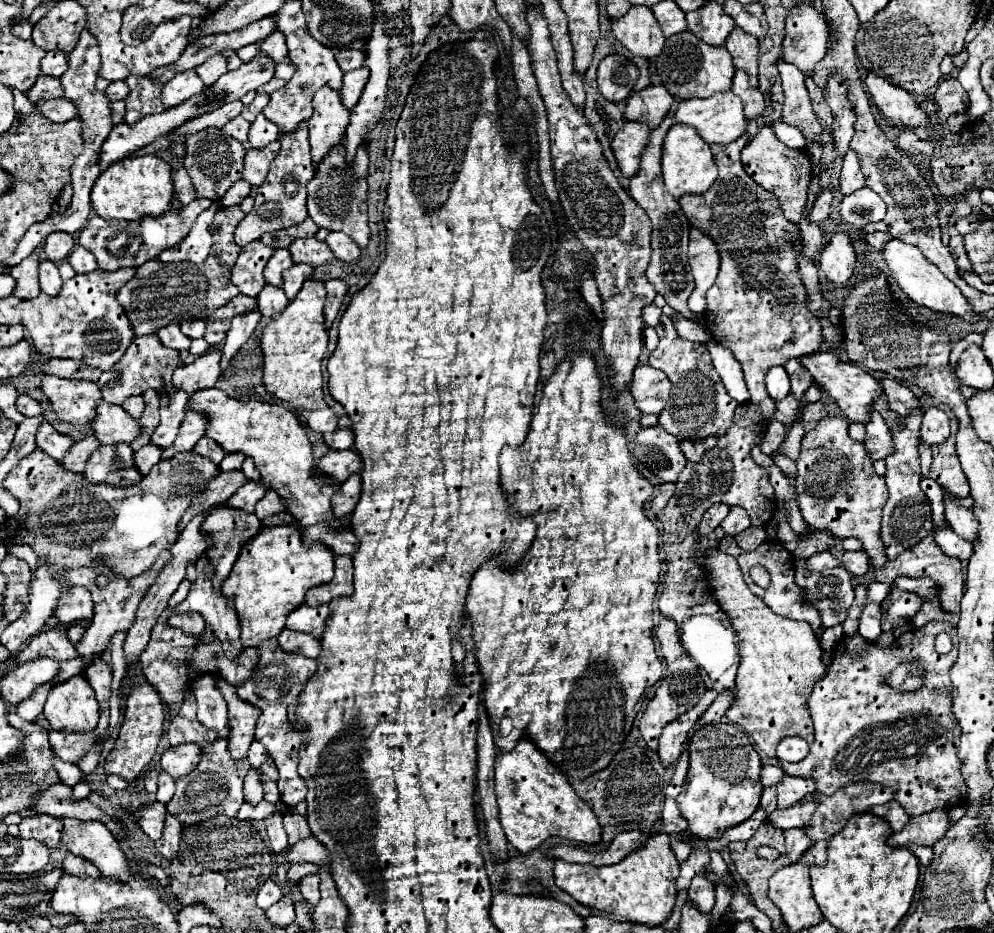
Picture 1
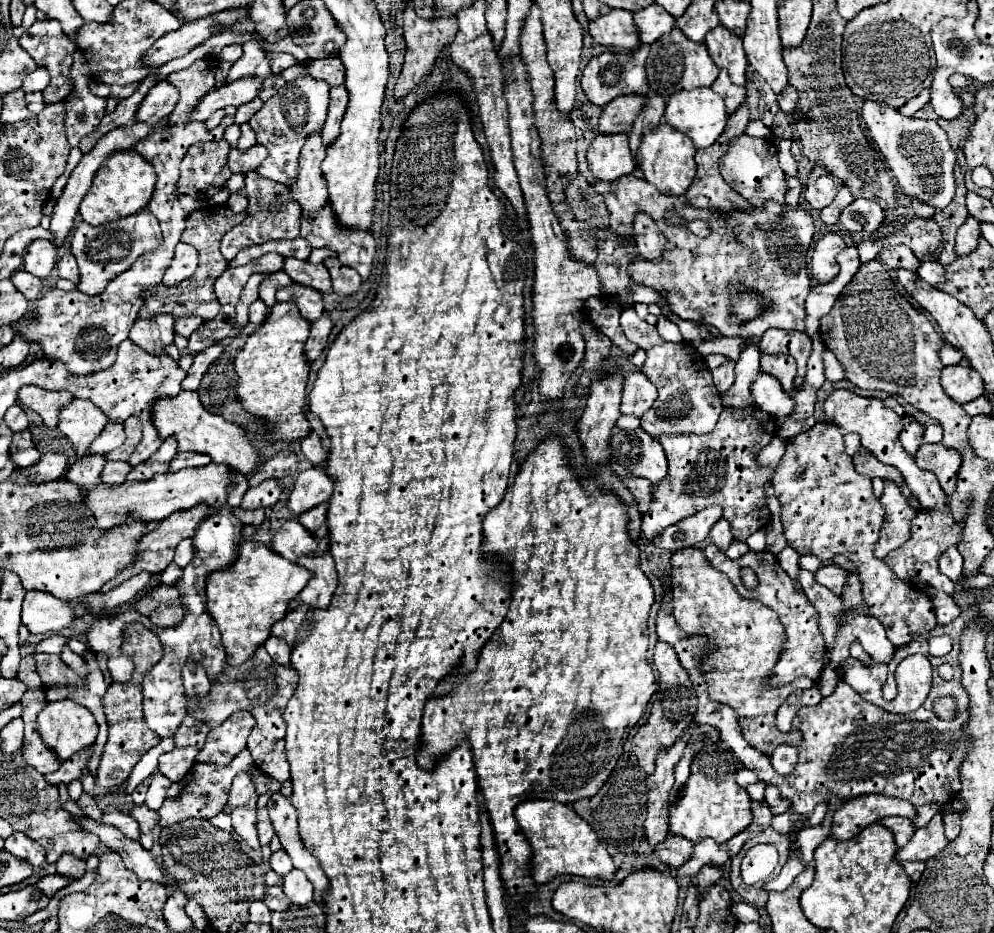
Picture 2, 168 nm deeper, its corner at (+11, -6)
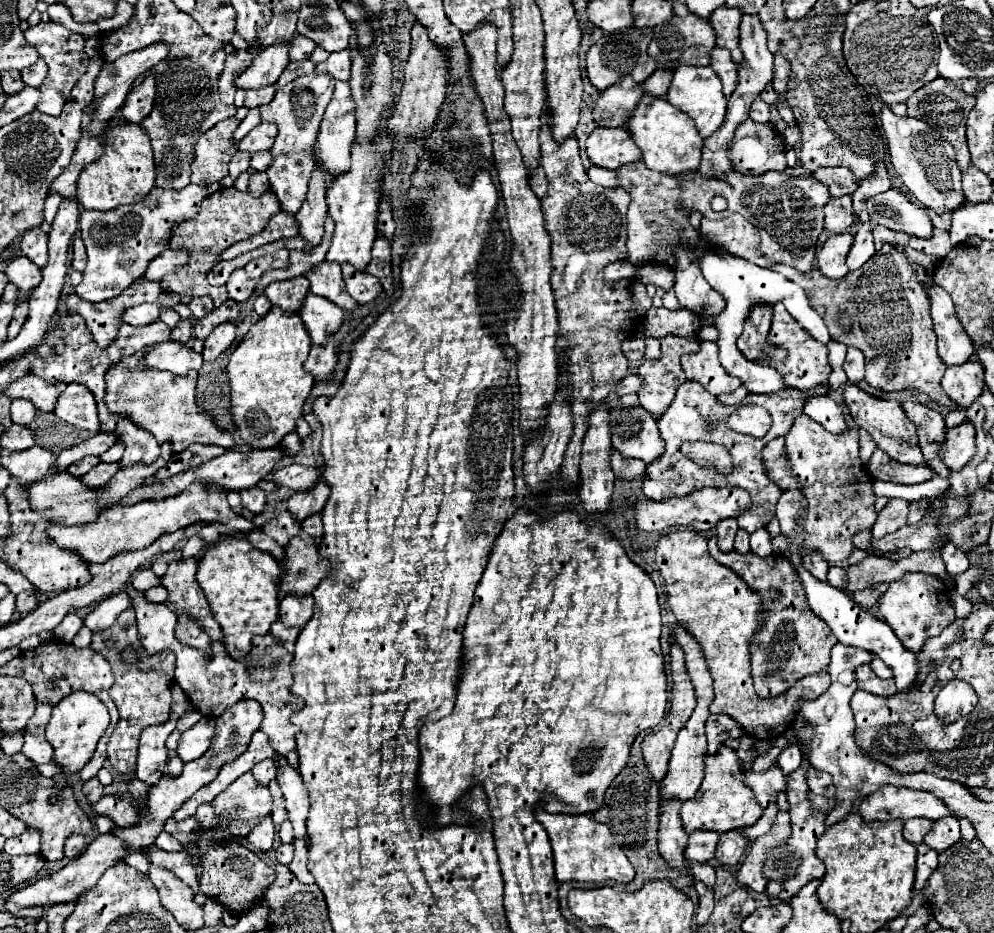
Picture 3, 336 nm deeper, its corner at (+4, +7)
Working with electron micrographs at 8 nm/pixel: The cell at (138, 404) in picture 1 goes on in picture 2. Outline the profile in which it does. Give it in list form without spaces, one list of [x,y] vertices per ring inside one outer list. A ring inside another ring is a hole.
[[[108,421],[108,425],[104,427],[104,433],[100,433],[100,437],[96,437],[96,441],[92,443],[92,449],[88,453],[108,453],[116,447],[120,447],[124,443],[126,435],[124,435],[124,423],[120,421]]]

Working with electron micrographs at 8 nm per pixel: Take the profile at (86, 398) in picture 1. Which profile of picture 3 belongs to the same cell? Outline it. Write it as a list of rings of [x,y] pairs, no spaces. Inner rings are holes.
[[[23,376],[19,380],[15,380],[5,394],[11,400],[29,400],[37,410],[41,412],[51,412],[55,408],[55,400],[59,398],[59,394],[63,392],[65,384],[45,384],[45,380],[37,378],[37,376]]]

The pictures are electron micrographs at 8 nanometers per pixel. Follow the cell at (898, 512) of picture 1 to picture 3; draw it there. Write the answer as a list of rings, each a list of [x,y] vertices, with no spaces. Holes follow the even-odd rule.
[[[889,500],[883,512],[879,514],[877,522],[873,524],[871,532],[873,538],[883,538],[885,534],[897,532],[907,524],[907,514],[909,514],[909,502],[905,500]]]

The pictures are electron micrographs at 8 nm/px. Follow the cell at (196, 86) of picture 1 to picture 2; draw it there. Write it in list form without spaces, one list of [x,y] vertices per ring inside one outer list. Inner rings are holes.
[[[160,81],[148,91],[144,101],[140,103],[136,119],[148,123],[160,121],[174,111],[176,103],[178,103],[178,89],[172,87],[172,83],[168,81]]]

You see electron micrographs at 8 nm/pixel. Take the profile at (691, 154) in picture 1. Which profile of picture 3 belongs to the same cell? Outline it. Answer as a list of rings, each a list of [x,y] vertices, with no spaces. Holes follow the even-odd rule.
[[[643,94],[633,116],[627,120],[625,128],[629,130],[637,148],[641,150],[643,162],[647,164],[647,168],[663,174],[673,174],[673,176],[693,172],[699,168],[703,138],[699,136],[693,120],[679,108],[671,106],[665,98]]]

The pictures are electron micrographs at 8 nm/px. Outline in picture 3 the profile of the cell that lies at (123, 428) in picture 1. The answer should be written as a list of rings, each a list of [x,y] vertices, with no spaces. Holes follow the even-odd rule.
[[[69,384],[61,396],[57,398],[53,414],[67,424],[73,424],[77,428],[97,432],[99,430],[99,418],[95,408],[95,398],[87,388],[81,384]]]

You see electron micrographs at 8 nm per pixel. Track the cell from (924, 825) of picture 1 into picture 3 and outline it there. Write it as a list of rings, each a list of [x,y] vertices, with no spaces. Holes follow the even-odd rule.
[[[943,818],[935,822],[935,828],[931,834],[927,834],[925,844],[931,846],[937,852],[943,852],[951,846],[955,846],[961,840],[961,830],[959,830],[959,820],[957,818]]]

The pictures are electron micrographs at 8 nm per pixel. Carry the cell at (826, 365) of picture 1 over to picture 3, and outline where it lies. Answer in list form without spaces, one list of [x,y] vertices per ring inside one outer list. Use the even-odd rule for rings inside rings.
[[[847,384],[845,392],[843,392],[843,398],[845,398],[845,404],[849,406],[849,412],[851,412],[853,420],[855,420],[855,424],[857,424],[857,428],[867,430],[883,452],[887,452],[893,460],[899,460],[901,464],[915,464],[915,466],[917,464],[925,464],[923,454],[921,454],[921,450],[917,446],[915,426],[909,420],[905,420],[903,408],[901,408],[899,402],[873,398],[871,394],[863,392],[855,384]]]

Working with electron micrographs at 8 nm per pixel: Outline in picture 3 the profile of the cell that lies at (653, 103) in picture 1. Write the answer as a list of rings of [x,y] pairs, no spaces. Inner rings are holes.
[[[627,76],[601,92],[593,108],[593,120],[597,122],[597,126],[619,128],[629,120],[641,96],[643,96],[641,86],[631,76]]]

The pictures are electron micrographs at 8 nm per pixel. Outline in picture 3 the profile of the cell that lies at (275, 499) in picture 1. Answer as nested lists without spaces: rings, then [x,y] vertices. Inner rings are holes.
[[[261,488],[241,490],[241,502],[243,502],[243,508],[247,508],[253,514],[259,514],[265,506],[265,492]]]

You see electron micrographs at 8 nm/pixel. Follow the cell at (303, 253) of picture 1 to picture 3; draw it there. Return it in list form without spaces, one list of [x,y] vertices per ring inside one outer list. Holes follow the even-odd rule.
[[[327,260],[321,262],[319,272],[311,272],[307,280],[311,282],[311,294],[323,296],[347,312],[359,308],[359,304],[347,294],[345,282],[341,278],[341,268],[337,264],[327,264]]]

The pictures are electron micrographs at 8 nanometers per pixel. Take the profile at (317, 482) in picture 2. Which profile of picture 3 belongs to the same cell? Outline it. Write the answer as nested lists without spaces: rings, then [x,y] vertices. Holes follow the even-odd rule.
[[[319,480],[319,486],[315,486],[311,492],[293,494],[287,502],[287,510],[297,522],[303,522],[307,516],[313,516],[323,510],[327,496],[329,496],[329,486],[323,480]]]

